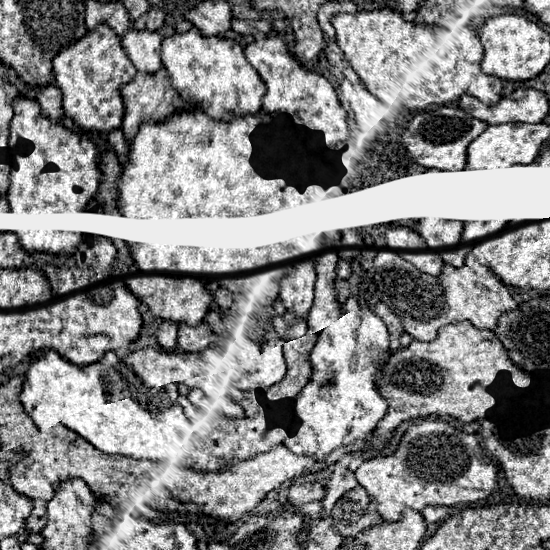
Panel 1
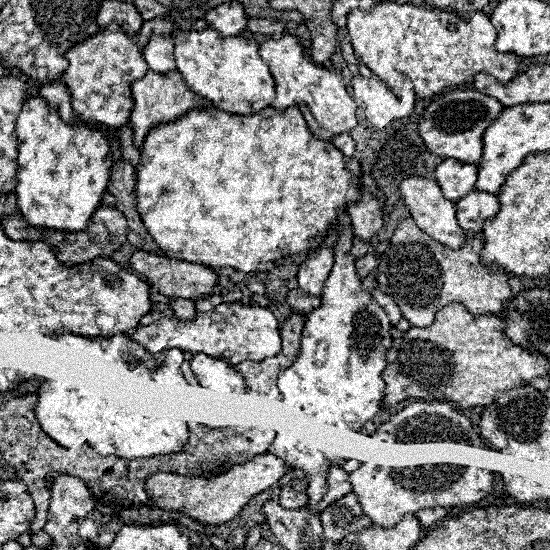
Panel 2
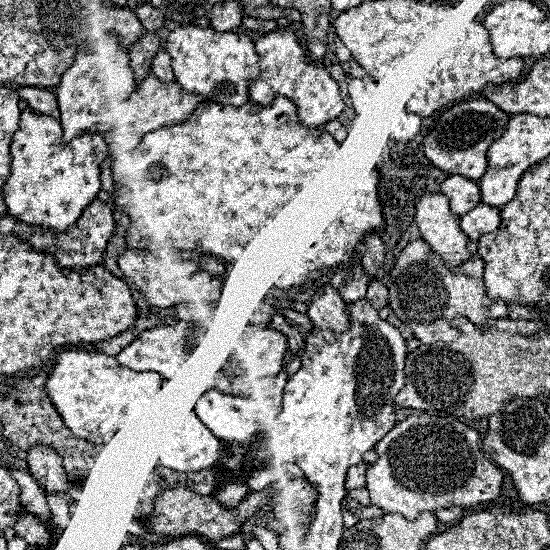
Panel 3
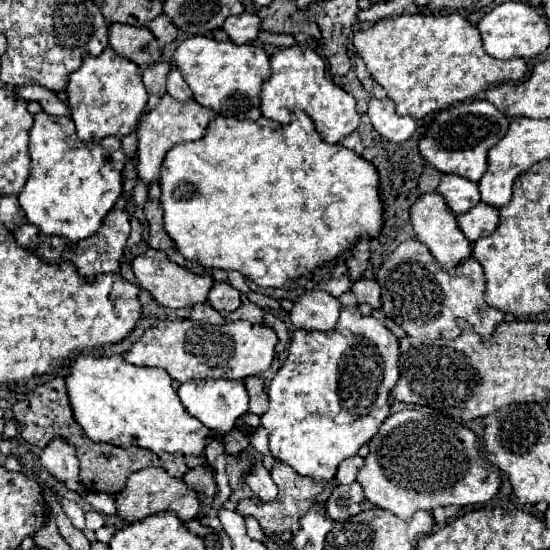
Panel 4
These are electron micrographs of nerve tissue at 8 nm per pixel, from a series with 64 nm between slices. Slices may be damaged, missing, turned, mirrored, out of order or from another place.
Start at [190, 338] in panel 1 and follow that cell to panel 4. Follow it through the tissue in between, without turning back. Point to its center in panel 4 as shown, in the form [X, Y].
[222, 297]

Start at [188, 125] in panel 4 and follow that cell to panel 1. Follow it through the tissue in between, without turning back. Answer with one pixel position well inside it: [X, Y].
[148, 96]

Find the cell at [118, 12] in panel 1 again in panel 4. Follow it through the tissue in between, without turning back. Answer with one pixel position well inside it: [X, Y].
[138, 43]

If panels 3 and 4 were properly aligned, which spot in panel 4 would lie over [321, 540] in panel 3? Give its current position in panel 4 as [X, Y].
[308, 536]

